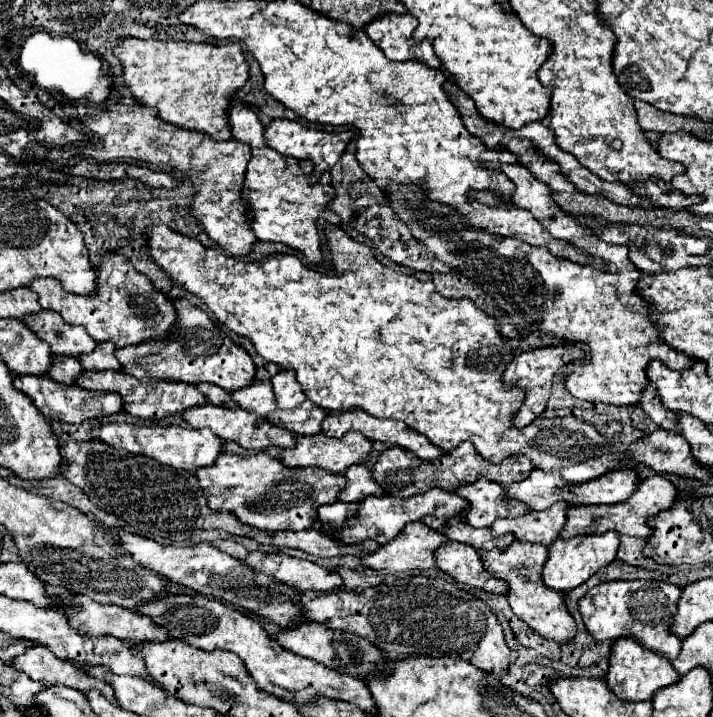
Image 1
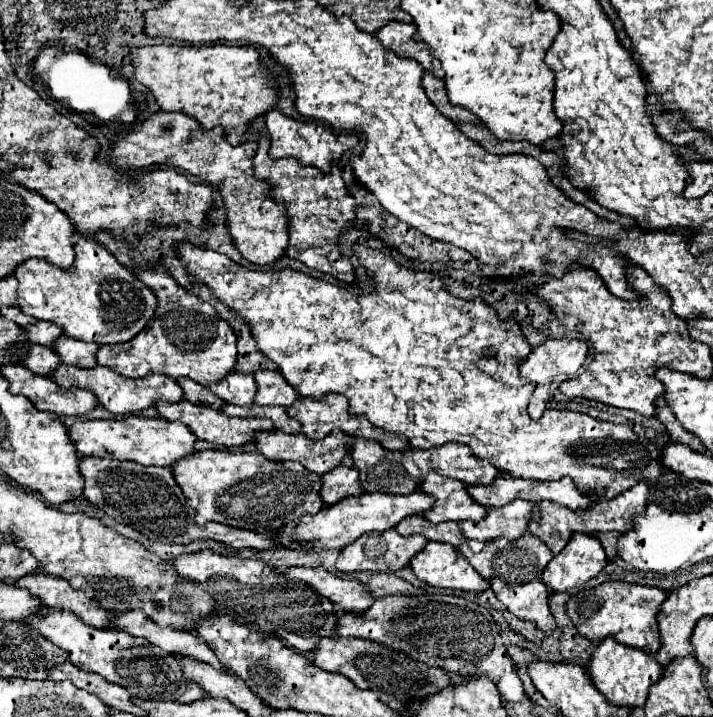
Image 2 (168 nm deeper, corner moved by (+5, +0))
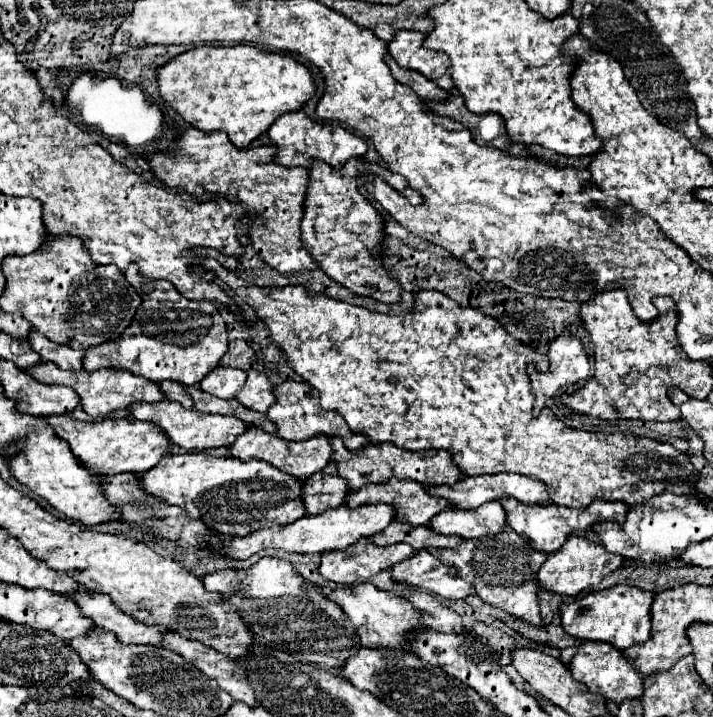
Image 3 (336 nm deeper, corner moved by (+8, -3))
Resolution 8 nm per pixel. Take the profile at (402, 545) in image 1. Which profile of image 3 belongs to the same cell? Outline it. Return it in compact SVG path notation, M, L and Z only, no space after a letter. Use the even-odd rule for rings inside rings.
M362 537L344 551L324 553L322 563L320 563L320 573L324 579L334 581L334 583L356 585L356 583L364 583L366 579L370 579L372 575L378 575L384 569L392 569L396 563L408 559L410 555L414 555L414 549L408 543L394 543L394 545L386 545L386 547L376 547L372 543L372 539Z

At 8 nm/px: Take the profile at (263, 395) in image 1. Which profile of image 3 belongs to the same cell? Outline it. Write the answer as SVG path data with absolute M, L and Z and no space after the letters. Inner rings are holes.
M216 367L214 371L210 371L210 375L206 375L206 379L202 379L200 389L214 397L230 401L236 397L236 393L242 389L244 383L246 383L244 371L230 367Z

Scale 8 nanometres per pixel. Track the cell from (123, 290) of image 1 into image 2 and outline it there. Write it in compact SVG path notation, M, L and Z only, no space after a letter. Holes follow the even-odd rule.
M79 238L75 242L73 272L61 272L61 268L47 260L25 260L13 274L19 280L17 306L23 314L59 324L65 336L99 346L131 340L147 326L157 308L155 294L91 238Z

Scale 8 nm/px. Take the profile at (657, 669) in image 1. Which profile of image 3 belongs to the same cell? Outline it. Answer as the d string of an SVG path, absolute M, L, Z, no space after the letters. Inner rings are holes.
M586 641L574 655L570 663L570 671L576 681L584 683L590 693L598 693L608 701L624 701L624 699L640 699L642 697L642 673L634 669L630 659L626 659L624 651L614 649L610 643L602 641Z

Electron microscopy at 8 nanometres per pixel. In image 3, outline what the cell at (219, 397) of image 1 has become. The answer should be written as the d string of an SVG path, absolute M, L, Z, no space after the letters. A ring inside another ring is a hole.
M162 381L160 389L166 393L166 399L178 401L184 409L194 409L194 401L192 401L190 393L180 383L176 383L176 381Z

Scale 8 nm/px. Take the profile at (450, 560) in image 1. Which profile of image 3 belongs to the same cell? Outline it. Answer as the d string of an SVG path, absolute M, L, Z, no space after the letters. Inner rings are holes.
M420 549L410 559L394 565L392 577L444 599L466 599L468 595L474 595L474 587L460 579L454 567L440 563L426 549Z

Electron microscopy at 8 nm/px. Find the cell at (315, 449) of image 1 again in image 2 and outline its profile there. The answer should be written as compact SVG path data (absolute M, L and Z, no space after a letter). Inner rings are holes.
M279 430L273 432L255 432L255 446L261 454L265 454L269 460L273 462L287 462L287 460L297 460L301 462L309 472L315 474L325 474L329 470L333 470L335 466L341 464L343 456L347 454L349 448L349 436L333 430L331 434L327 434L323 440L309 440L305 434L285 434Z

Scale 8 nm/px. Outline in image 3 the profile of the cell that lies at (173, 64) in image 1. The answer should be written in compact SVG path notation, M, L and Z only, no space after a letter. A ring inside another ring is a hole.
M202 45L190 51L184 51L172 57L168 63L156 69L158 89L162 99L182 115L186 123L198 127L200 131L216 131L222 129L228 133L230 141L244 149L254 141L260 133L268 131L268 127L284 113L300 109L314 95L314 81L310 71L298 63L290 55L262 51L252 45L232 45L232 47L214 47Z

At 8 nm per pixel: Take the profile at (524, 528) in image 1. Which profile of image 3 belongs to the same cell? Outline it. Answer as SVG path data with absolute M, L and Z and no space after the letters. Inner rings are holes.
M498 501L476 507L474 511L450 509L450 511L438 513L430 521L430 527L446 535L460 535L464 539L480 539L484 535L498 535L504 531L506 511Z

